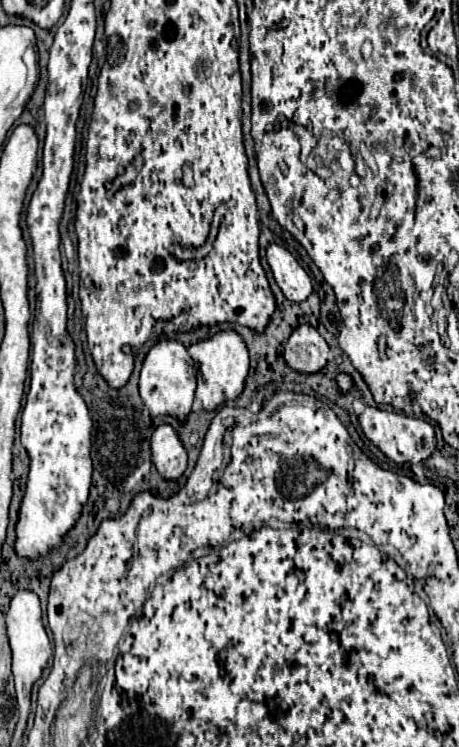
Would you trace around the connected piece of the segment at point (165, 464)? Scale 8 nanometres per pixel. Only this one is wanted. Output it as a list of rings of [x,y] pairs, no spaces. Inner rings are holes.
[[[158,426],[152,434],[152,462],[164,480],[178,480],[186,470],[186,450],[172,426]]]

